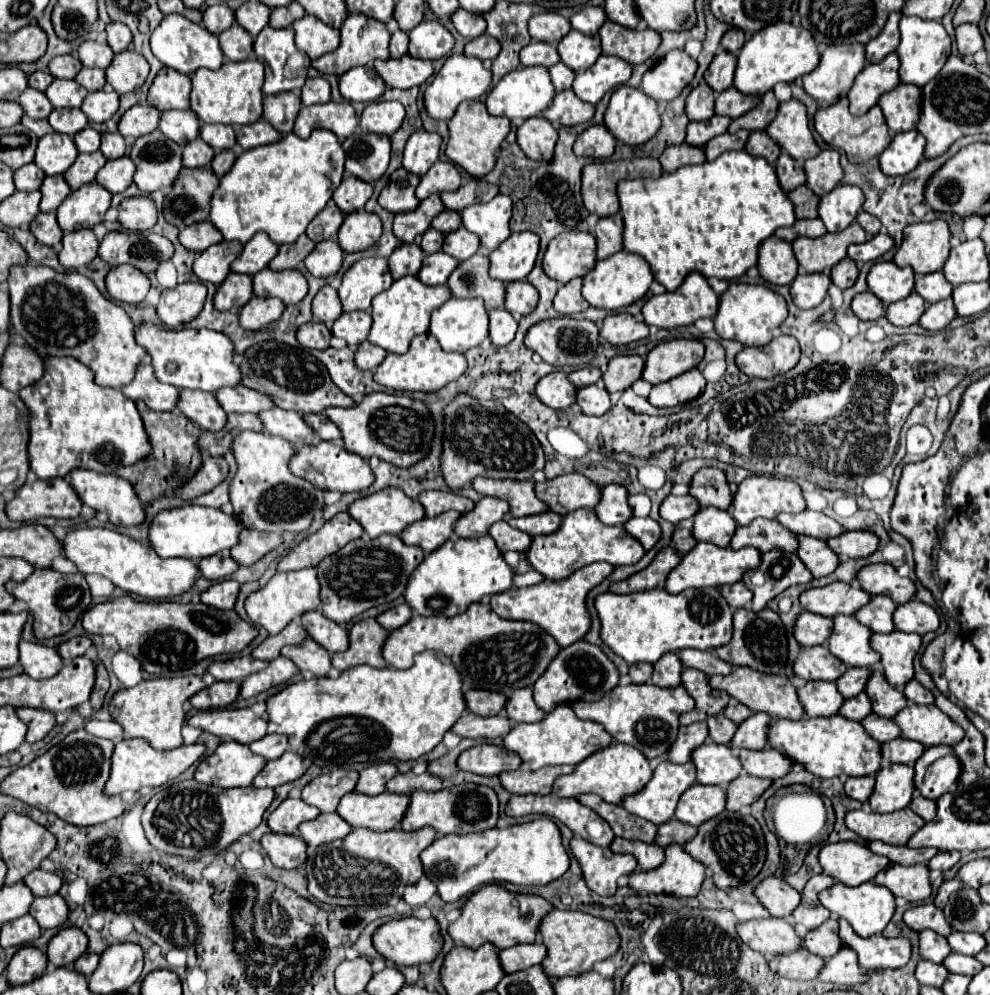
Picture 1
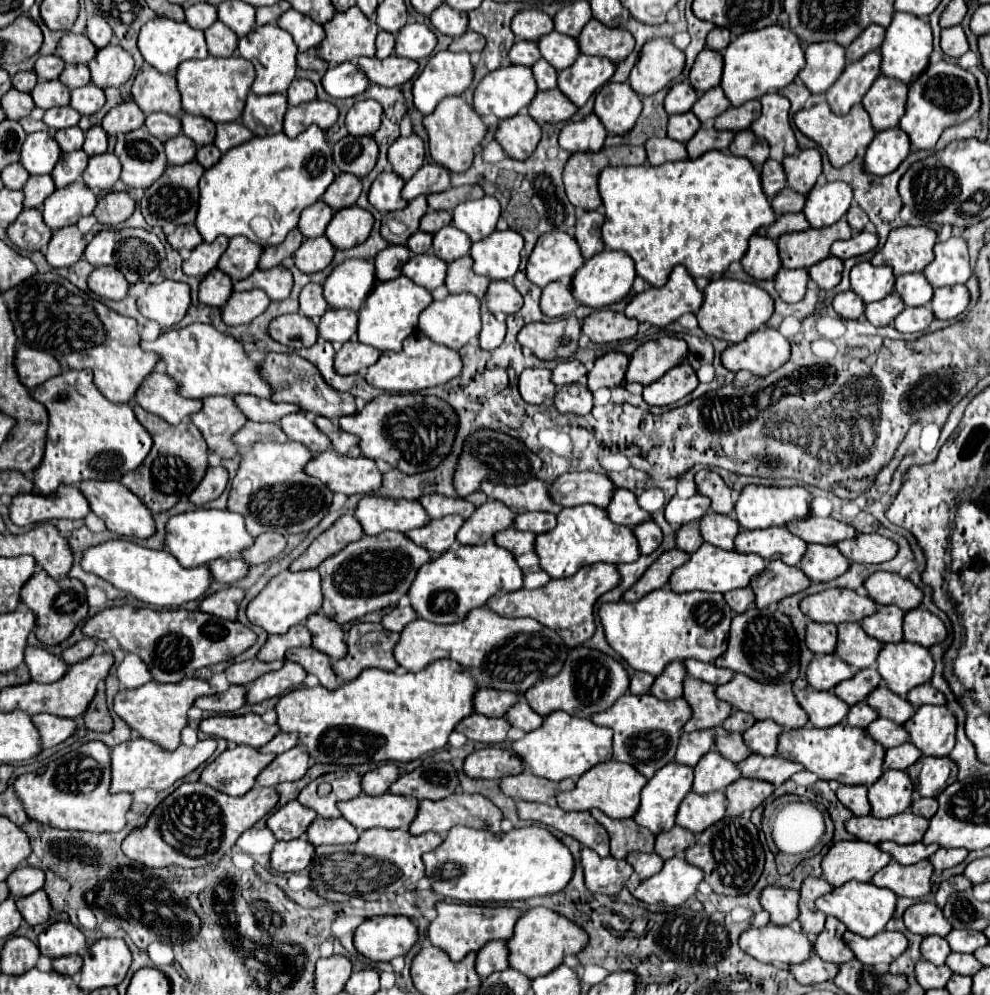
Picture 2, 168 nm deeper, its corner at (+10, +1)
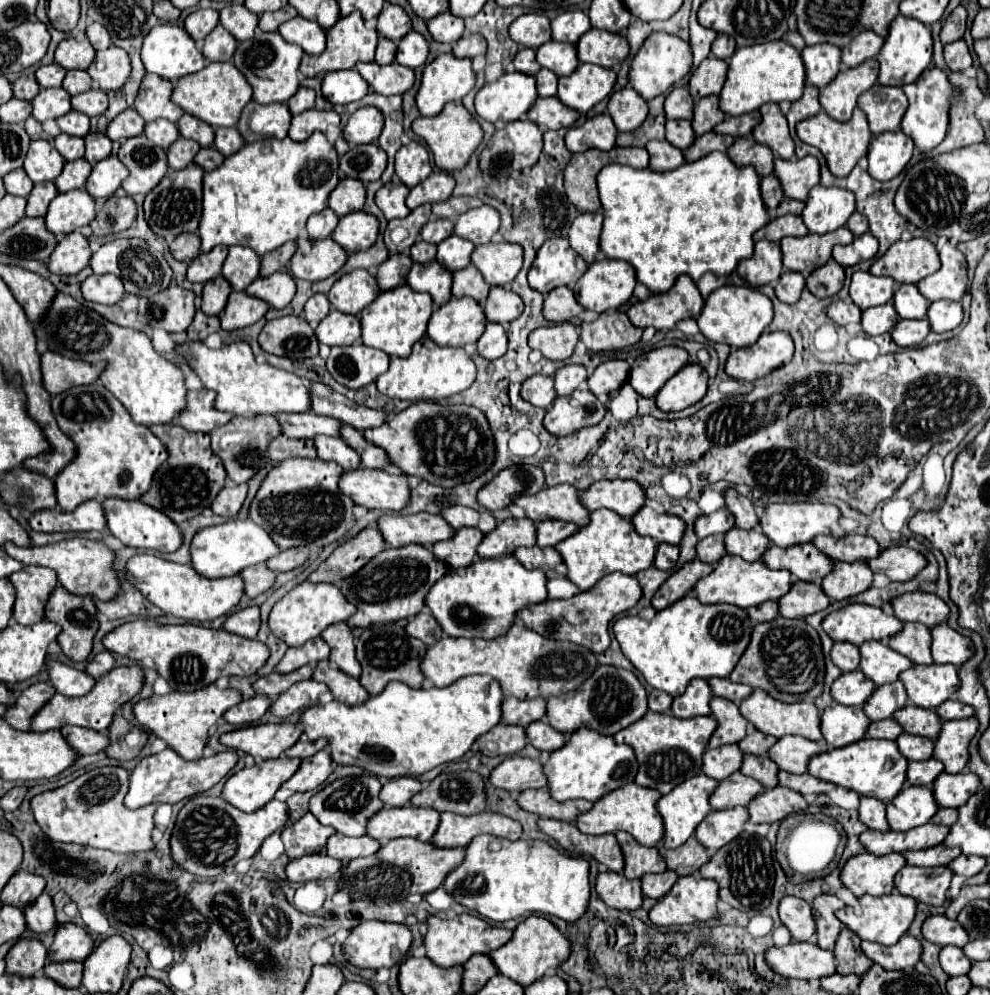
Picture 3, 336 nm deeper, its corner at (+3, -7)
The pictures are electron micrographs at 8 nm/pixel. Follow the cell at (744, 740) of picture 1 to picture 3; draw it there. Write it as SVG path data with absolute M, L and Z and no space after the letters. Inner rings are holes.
M781 737L769 751L769 757L779 765L779 769L795 773L795 775L803 775L807 773L807 765L815 755L821 755L829 751L829 747L825 743L815 743L809 739L801 739L801 737Z

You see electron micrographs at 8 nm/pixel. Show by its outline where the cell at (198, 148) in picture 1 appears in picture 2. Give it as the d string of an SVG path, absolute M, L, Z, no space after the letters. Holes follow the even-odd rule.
M178 135L176 139L170 139L164 143L166 147L166 155L168 155L168 163L170 165L184 165L196 159L196 143L186 137L186 135Z

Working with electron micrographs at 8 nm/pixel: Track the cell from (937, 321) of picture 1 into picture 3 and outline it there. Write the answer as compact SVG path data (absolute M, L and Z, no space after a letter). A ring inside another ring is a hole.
M899 319L897 325L891 331L891 339L899 347L919 345L927 335L929 335L929 323L927 323L927 319L921 319L921 321L907 321L907 319L903 321L903 319Z

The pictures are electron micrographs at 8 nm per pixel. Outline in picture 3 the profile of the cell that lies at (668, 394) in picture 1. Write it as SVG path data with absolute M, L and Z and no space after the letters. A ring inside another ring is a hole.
M687 363L661 391L655 395L657 407L663 411L681 411L701 401L707 393L707 371L697 363Z

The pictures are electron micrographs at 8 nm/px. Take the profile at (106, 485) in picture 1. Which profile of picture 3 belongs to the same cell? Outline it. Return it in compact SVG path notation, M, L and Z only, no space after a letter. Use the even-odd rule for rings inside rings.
M105 499L105 517L109 531L125 545L129 547L141 547L141 549L155 549L161 553L175 553L183 543L183 533L179 527L165 517L161 511L145 505L143 501L123 501L123 499Z

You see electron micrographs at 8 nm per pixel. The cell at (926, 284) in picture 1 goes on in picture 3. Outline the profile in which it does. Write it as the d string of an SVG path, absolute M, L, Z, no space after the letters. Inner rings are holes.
M899 285L893 295L893 307L901 319L925 319L929 301L921 297L915 285Z

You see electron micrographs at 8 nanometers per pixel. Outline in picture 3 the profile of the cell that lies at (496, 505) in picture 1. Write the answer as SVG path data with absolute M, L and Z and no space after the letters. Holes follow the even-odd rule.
M507 519L485 535L477 553L481 559L495 559L513 555L517 547L533 547L535 541L535 523L531 519Z

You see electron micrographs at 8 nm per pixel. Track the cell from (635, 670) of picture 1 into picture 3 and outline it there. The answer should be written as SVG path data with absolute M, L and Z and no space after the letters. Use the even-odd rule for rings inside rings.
M655 689L649 695L649 709L655 711L655 713L669 713L671 711L671 703L673 703L673 697L665 695L663 691Z

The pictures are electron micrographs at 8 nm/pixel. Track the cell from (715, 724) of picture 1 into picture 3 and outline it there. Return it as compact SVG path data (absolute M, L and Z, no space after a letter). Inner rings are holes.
M745 755L745 763L741 765L741 773L757 779L761 785L765 785L765 789L773 789L779 785L779 781L777 781L779 767L767 755L763 755L763 757Z

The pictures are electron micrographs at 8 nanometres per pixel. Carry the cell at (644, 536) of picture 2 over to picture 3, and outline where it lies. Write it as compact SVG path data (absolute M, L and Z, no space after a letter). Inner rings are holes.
M661 543L661 545L657 547L655 567L661 569L661 571L669 571L669 569L675 567L677 557L679 557L679 547L673 547L673 545L667 545L667 543Z

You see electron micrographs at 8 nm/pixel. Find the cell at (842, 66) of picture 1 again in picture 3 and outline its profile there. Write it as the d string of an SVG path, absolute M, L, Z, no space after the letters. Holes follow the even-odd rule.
M829 43L805 47L801 51L801 57L807 71L807 81L819 89L829 85L841 71L841 49Z

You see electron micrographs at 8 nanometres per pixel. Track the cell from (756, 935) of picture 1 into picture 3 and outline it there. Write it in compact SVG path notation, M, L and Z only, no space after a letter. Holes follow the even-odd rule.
M789 943L787 947L773 947L767 951L767 963L769 967L773 967L777 973L785 975L785 977L793 977L793 979L821 979L827 975L837 973L837 963L835 963L835 955L831 951L821 949L815 943Z

